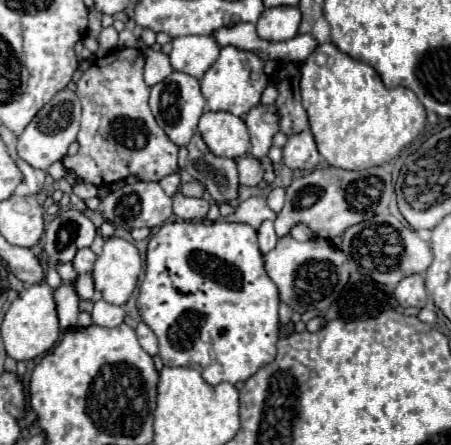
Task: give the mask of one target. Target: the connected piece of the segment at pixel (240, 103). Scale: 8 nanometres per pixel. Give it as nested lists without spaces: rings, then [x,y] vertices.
[[[224,46],[220,50],[218,60],[202,76],[200,86],[210,110],[226,110],[244,118],[250,112],[250,108],[260,104],[260,96],[268,86],[268,76],[264,72],[264,62],[256,54],[238,50],[234,46]]]

